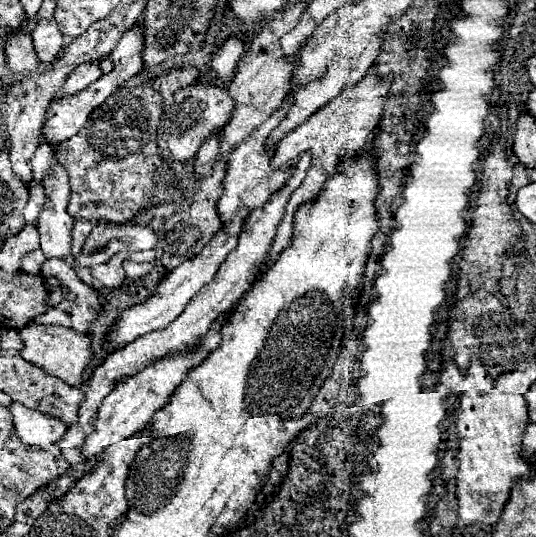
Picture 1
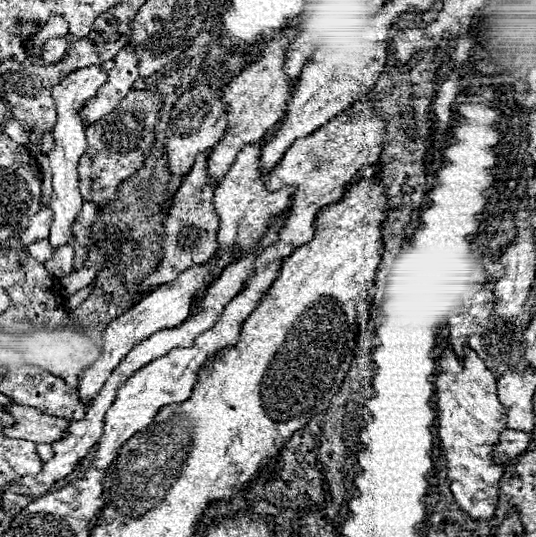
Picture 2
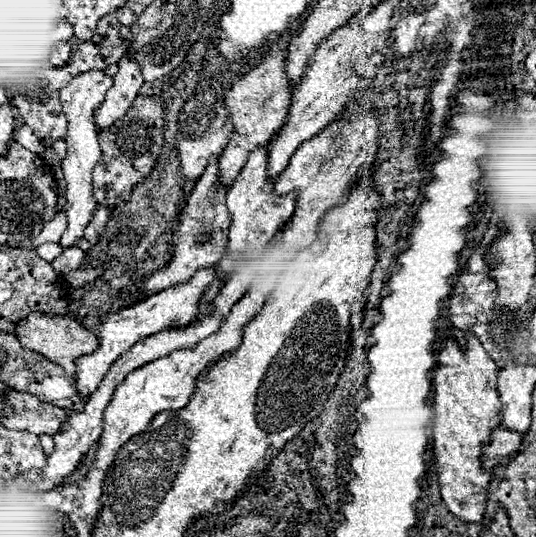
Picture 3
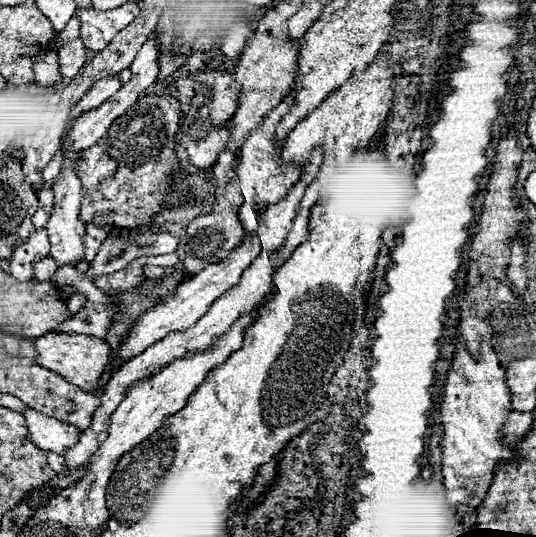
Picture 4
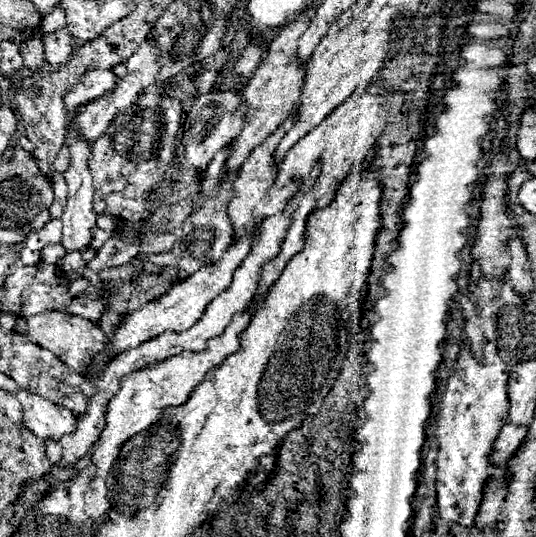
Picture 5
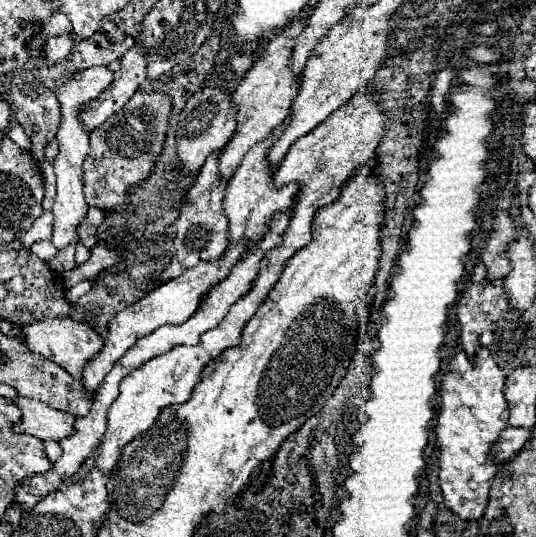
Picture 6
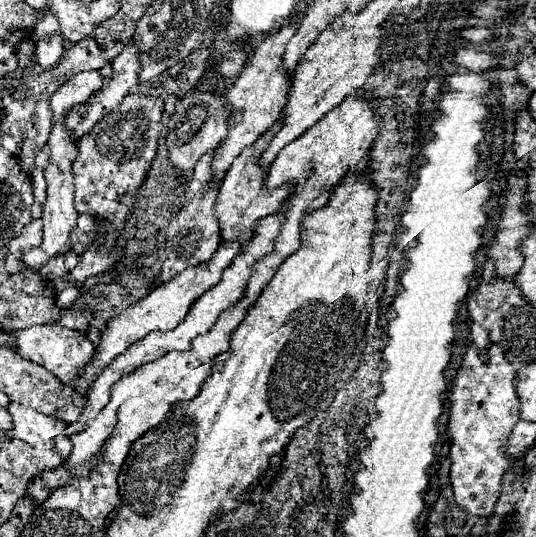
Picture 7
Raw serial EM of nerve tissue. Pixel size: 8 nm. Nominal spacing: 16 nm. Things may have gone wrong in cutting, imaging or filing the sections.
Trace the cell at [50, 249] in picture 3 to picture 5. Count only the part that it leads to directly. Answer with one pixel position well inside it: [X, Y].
[53, 254]

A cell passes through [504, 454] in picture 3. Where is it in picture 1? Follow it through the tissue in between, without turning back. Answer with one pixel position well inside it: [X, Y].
[534, 441]

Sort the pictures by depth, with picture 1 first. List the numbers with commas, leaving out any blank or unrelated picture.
1, 4, 5, 7, 6, 2, 3

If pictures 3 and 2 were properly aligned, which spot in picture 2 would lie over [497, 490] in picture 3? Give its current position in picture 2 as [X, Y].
[507, 485]

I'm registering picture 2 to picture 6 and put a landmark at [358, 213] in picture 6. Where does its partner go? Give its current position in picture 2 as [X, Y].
[363, 212]

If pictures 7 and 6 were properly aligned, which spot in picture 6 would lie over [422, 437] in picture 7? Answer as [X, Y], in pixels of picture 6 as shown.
[412, 442]

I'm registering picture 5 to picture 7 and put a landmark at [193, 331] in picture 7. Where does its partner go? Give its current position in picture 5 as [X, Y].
[207, 332]

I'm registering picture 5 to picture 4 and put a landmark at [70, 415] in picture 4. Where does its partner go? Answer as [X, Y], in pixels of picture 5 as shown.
[65, 400]

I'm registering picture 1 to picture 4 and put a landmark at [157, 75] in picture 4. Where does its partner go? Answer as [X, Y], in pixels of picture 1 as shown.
[139, 68]

